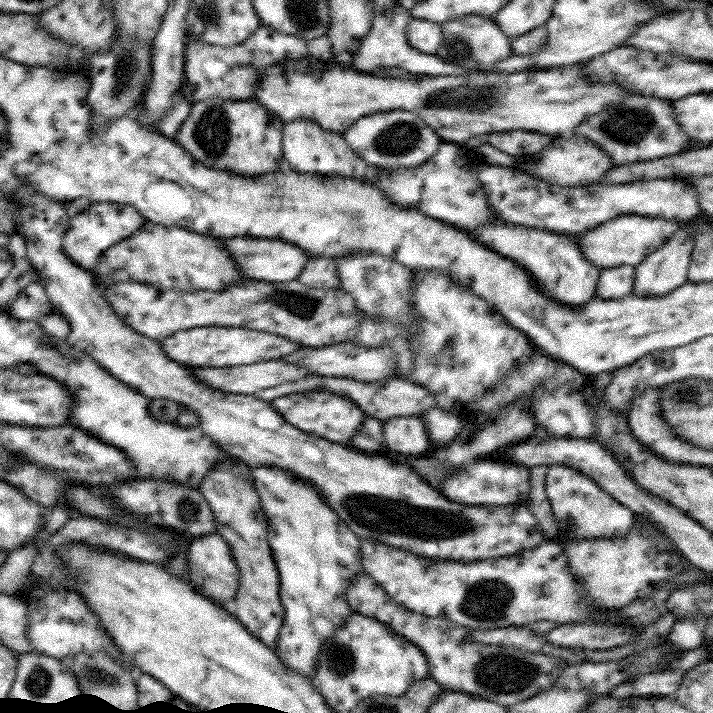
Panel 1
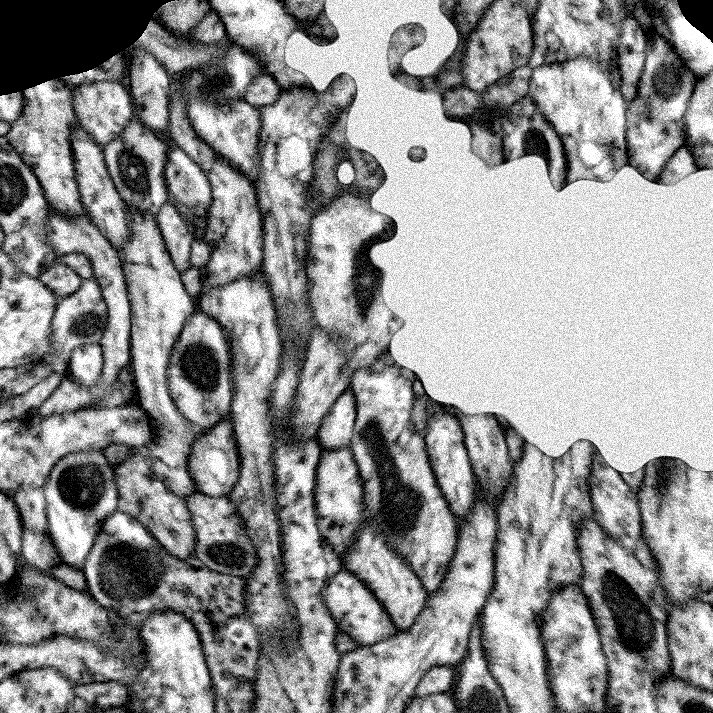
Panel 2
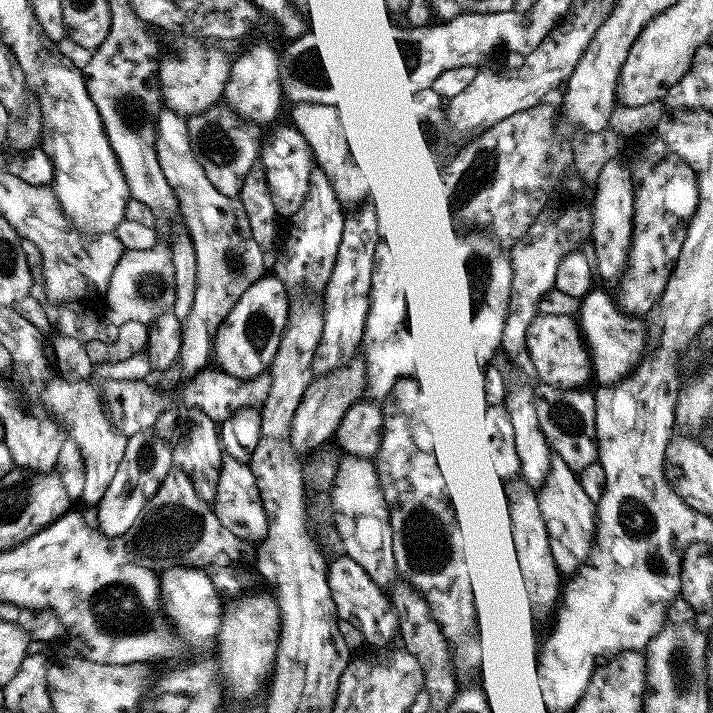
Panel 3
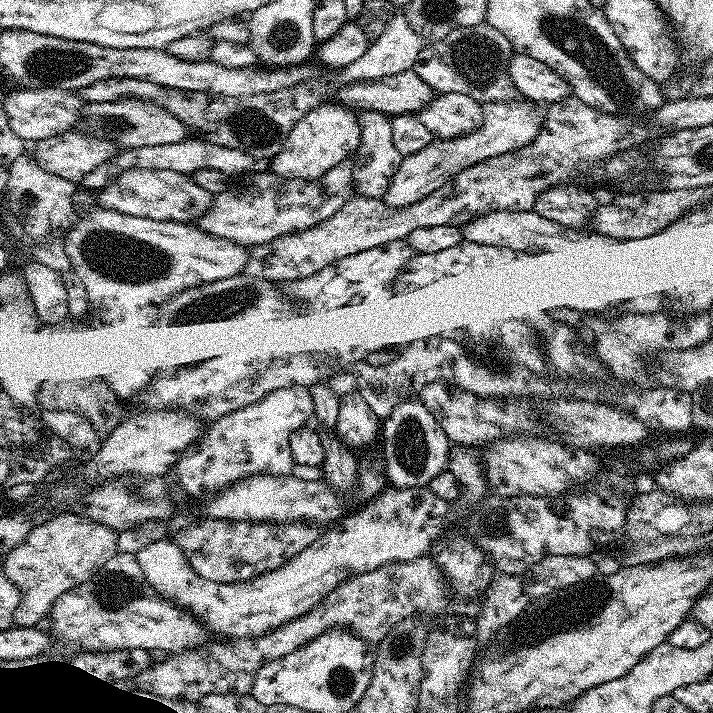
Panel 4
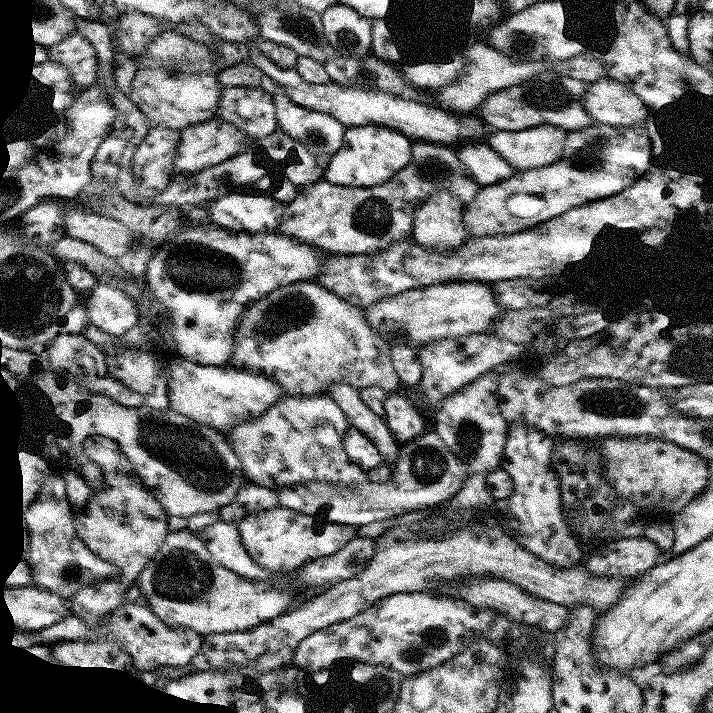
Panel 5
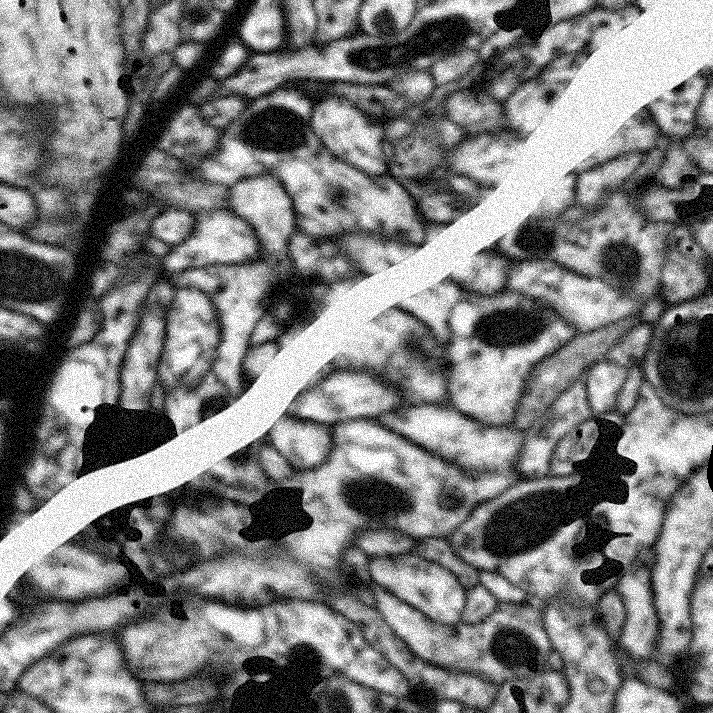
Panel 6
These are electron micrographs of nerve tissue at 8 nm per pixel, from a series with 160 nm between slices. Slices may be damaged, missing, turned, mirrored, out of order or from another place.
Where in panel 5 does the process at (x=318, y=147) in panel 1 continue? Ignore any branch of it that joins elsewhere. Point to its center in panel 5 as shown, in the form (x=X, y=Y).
(x=486, y=167)

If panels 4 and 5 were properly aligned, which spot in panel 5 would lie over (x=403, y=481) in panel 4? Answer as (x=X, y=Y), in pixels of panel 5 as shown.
(x=465, y=480)

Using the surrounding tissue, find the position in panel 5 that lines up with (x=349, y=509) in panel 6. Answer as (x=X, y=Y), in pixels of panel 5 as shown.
(x=347, y=491)

